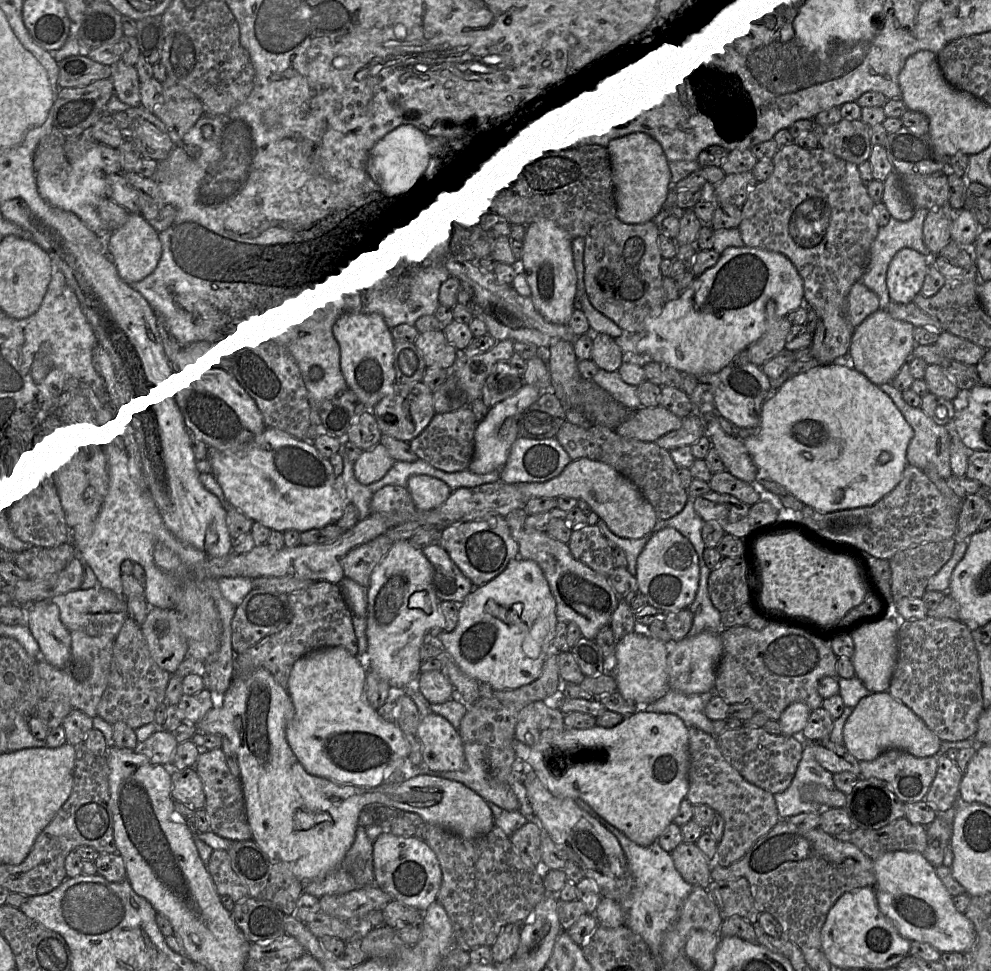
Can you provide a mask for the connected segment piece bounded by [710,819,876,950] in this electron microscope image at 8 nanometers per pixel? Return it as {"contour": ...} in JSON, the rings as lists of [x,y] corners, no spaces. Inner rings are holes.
{"contour":[[[779,819],[774,827],[759,838],[747,853],[727,867],[711,865],[710,876],[714,881],[745,878],[750,886],[757,910],[772,915],[782,928],[782,937],[801,950],[821,950],[821,929],[834,903],[844,893],[865,886],[875,886],[874,860],[850,841],[840,841],[819,827],[800,829],[787,819]]]}

